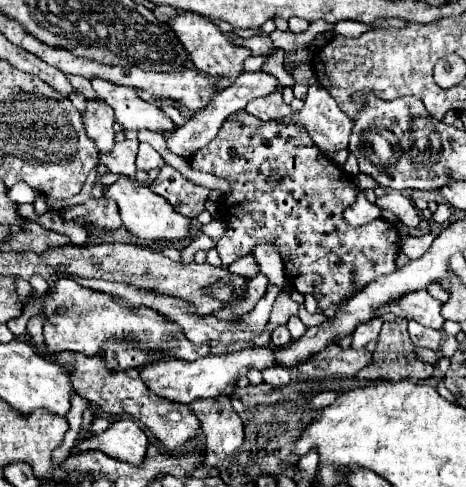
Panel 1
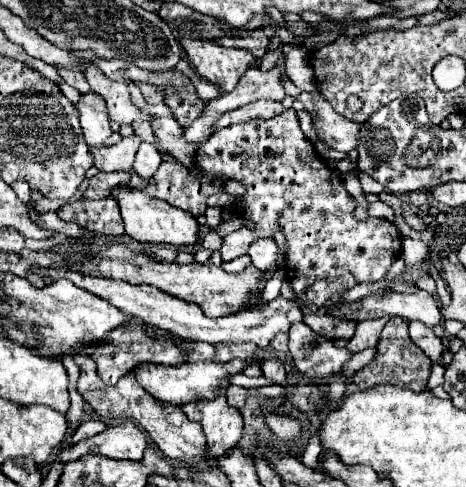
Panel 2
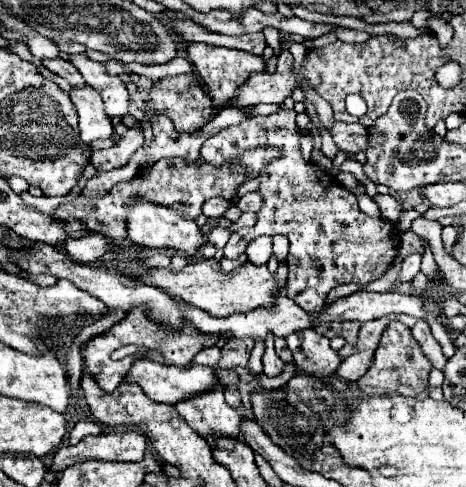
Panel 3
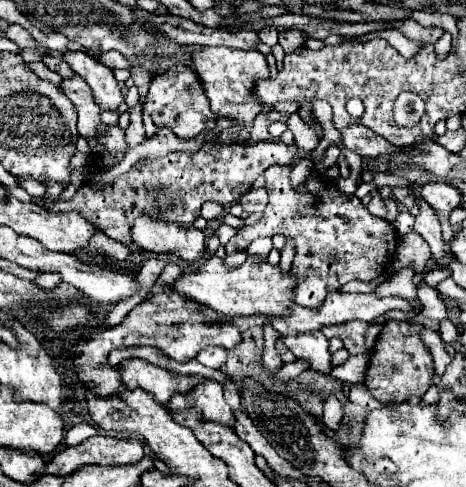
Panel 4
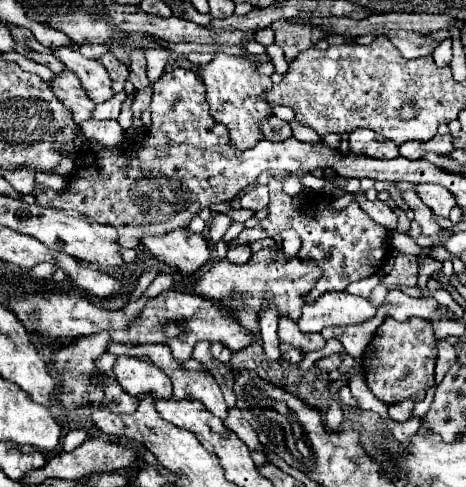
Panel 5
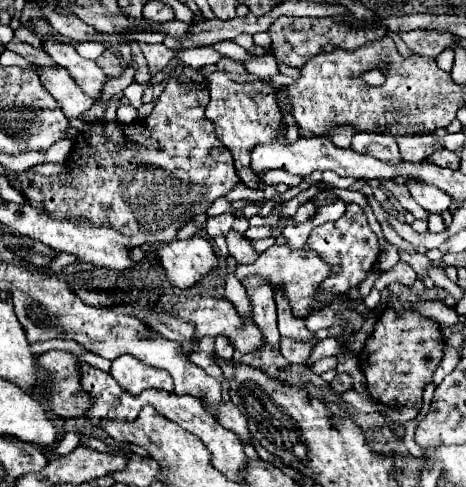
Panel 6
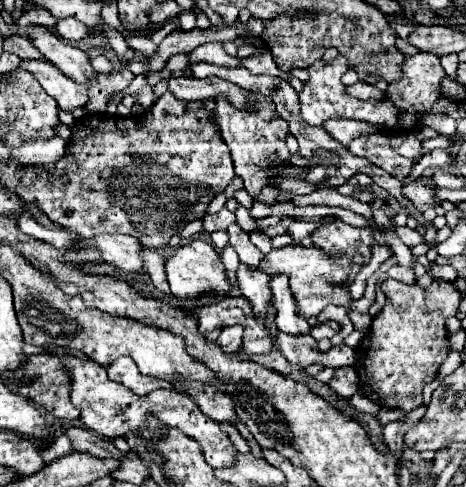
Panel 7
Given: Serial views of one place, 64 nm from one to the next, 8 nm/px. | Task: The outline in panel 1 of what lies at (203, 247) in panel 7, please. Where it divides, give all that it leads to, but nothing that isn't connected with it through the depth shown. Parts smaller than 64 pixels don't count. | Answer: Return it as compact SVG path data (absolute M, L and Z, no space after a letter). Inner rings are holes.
M120 176L112 186L108 186L104 196L116 200L116 204L120 208L124 228L130 234L134 234L134 236L138 236L142 240L178 242L178 240L184 240L188 236L188 232L190 232L190 218L180 216L162 196L156 196L154 192L150 192L150 188L144 188L144 186L136 184L128 176Z

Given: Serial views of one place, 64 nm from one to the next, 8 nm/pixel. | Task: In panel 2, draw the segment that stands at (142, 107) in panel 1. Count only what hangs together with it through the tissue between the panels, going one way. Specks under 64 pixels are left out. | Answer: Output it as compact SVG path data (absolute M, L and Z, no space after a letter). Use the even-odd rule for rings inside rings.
M88 62L84 64L84 76L86 76L90 88L106 100L110 120L114 120L118 124L132 124L136 120L144 120L144 122L154 120L150 114L138 110L130 102L128 86L124 86L120 82L114 82L114 80L108 80L94 64L88 64Z

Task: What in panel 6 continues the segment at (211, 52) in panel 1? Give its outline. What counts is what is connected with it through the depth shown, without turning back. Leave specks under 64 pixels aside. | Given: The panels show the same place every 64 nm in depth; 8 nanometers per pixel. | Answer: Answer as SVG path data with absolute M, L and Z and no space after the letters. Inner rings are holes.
M222 58L216 64L216 68L218 70L210 76L210 84L208 84L210 104L206 108L206 116L208 116L208 120L212 120L216 124L216 132L220 136L222 144L228 146L228 150L232 152L236 170L240 172L240 180L248 188L258 188L262 182L262 176L256 176L252 172L250 152L258 144L270 144L276 140L282 142L284 136L276 136L276 128L286 128L286 122L282 120L282 114L278 110L274 90L268 84L264 84L264 82L248 82L248 84L232 82L228 78L228 74L246 74L246 68L230 58Z

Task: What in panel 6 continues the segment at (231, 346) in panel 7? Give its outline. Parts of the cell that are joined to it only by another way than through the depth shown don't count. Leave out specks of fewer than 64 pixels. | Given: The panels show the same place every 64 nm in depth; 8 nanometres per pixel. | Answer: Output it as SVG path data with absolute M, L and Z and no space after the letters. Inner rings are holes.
M218 336L216 338L216 354L222 360L232 360L234 358L234 350L236 348L232 348L232 340L228 340L228 336Z

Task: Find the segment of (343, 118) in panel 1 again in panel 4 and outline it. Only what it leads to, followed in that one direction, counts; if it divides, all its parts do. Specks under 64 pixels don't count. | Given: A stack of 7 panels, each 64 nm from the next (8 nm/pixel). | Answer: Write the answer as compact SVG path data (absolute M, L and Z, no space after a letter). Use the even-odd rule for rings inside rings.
M352 124L350 128L342 130L342 142L348 150L366 158L394 152L394 146L388 140L384 140L382 136L376 136L370 128L364 128L360 124Z

